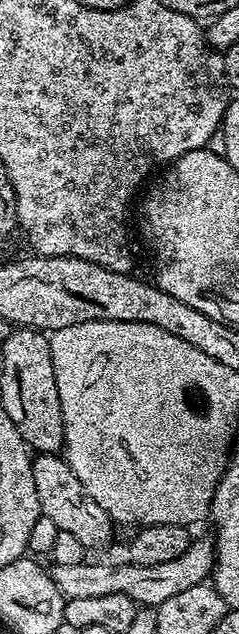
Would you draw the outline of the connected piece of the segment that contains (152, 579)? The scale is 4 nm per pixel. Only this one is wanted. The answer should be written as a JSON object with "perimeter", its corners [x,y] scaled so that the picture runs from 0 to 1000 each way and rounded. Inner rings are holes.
{"perimeter":[[[887,850],[824,852],[795,856],[791,864],[715,886],[674,886],[665,893],[582,893],[510,886],[510,890],[385,890],[360,886],[331,893],[201,891],[213,912],[230,924],[272,938],[276,946],[297,943],[418,943],[444,937],[531,937],[577,956],[653,956],[699,950],[699,943],[732,943],[762,931],[795,924],[862,920],[900,896],[900,858]]]}

